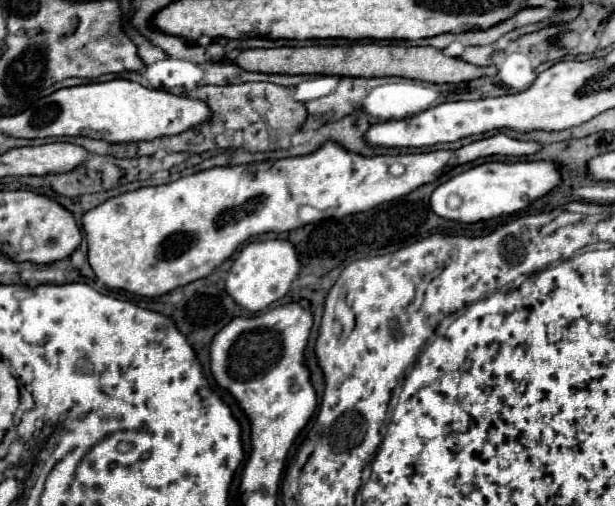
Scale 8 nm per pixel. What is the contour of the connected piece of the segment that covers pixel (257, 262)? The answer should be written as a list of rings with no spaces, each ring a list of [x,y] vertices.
[[[272,239],[272,241],[256,241],[256,243],[248,243],[236,257],[234,265],[228,271],[228,279],[226,279],[226,293],[244,309],[256,313],[266,309],[268,305],[272,305],[274,301],[282,299],[288,289],[290,283],[296,279],[300,271],[300,263],[296,257],[296,251],[292,247],[290,241],[282,241],[282,239]]]

